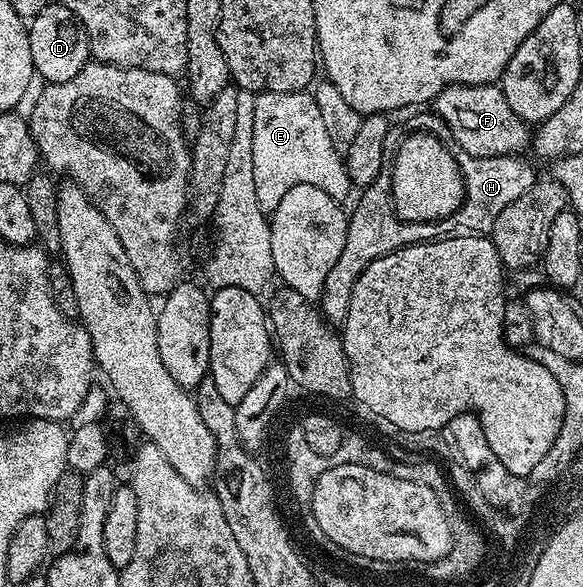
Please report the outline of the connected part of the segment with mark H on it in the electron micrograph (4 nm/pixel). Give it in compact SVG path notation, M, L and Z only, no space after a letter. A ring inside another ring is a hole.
M460 151L455 154L455 158L461 174L464 176L464 202L443 224L408 224L405 221L400 221L392 209L391 172L380 173L378 179L374 179L374 183L363 186L361 193L364 194L361 195L360 202L348 213L346 247L342 247L342 255L338 259L338 263L334 263L334 267L330 267L330 275L326 275L326 283L320 292L318 308L329 325L333 327L343 326L346 315L350 311L350 295L354 295L354 283L358 283L362 271L366 271L366 267L370 267L370 263L374 263L374 259L382 259L407 245L418 245L422 241L438 241L445 234L450 237L491 234L494 219L498 219L498 215L502 215L502 210L510 207L510 203L514 203L514 199L519 199L526 191L530 191L530 187L538 180L538 173L532 170L531 163L523 161L525 158L520 155L475 157Z

